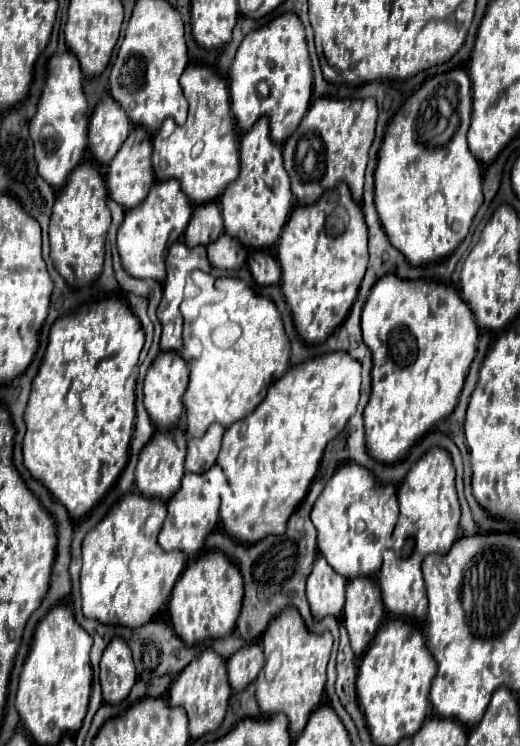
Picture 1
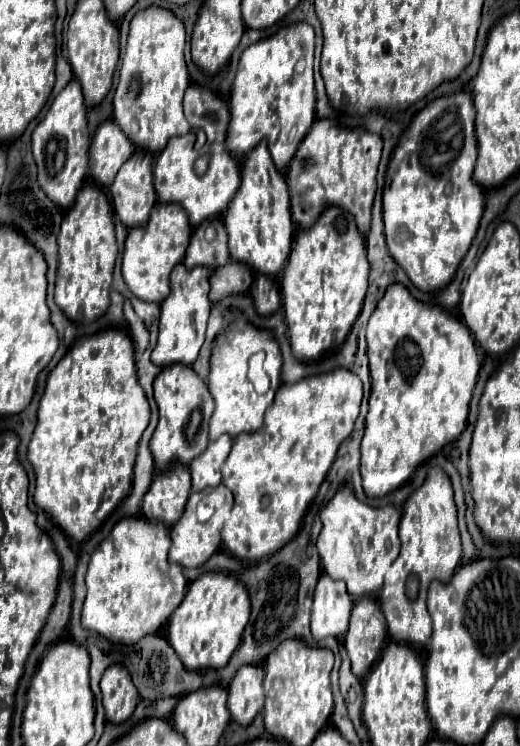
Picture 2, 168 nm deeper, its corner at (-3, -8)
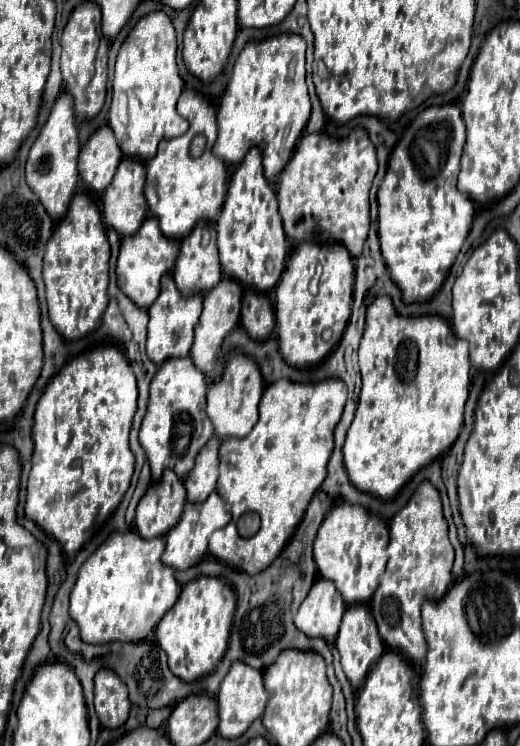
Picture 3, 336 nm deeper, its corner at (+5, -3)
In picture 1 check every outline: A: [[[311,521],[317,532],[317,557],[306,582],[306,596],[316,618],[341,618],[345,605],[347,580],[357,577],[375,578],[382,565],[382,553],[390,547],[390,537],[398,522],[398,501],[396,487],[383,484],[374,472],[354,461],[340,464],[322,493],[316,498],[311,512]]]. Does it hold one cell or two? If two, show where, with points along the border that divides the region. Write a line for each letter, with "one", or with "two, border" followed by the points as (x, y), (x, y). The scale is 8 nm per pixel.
A: two, border (318, 553), (339, 574), (347, 579)

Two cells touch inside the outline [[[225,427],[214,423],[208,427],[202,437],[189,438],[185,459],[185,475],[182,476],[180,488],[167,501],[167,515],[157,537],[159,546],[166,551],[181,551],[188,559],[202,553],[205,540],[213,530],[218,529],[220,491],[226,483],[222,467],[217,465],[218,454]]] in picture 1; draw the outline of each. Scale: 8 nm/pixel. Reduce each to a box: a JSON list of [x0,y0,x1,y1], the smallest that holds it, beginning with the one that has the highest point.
[[185,423,225,473],[157,464,226,559]]

